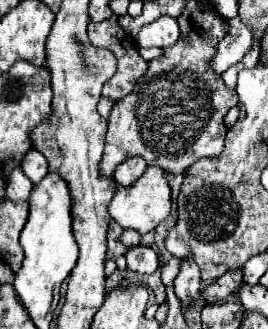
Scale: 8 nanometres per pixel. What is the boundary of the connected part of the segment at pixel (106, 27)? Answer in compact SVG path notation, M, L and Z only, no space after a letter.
M111 16L99 24L89 26L89 38L93 44L109 48L117 56L117 74L103 88L103 96L119 102L129 94L139 78L145 76L149 62L141 58L131 36L119 26L117 16Z

